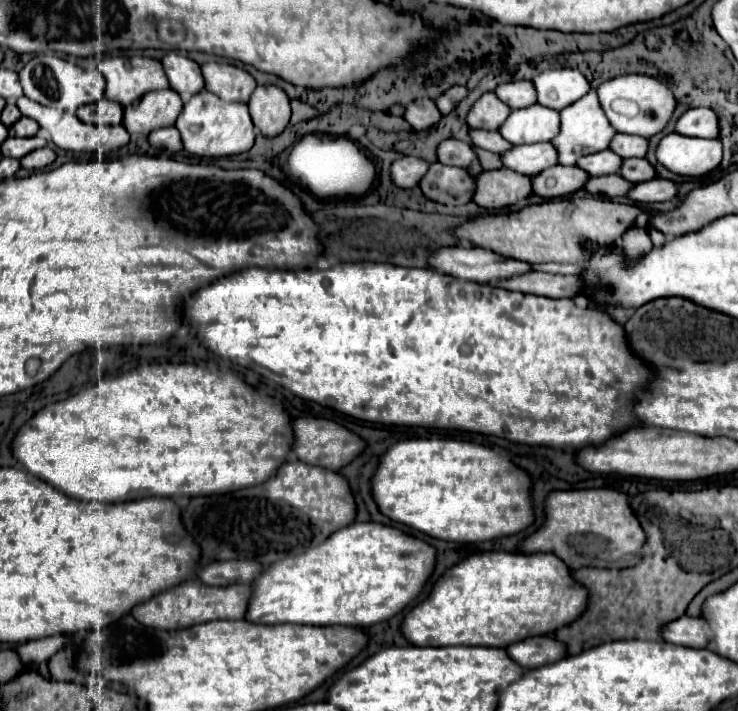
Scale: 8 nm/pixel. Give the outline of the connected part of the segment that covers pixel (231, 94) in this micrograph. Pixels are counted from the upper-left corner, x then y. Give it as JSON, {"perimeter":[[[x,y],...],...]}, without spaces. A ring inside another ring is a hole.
{"perimeter":[[[216,61],[204,63],[202,75],[204,75],[204,87],[224,101],[248,103],[256,87],[256,81],[248,71],[230,63],[216,63]],[[242,81],[244,81],[244,89],[242,89]]]}

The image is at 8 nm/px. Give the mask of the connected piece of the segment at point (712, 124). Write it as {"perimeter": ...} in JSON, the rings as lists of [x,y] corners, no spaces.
{"perimeter":[[[698,107],[698,109],[688,109],[674,125],[674,131],[680,135],[688,137],[708,137],[716,139],[718,137],[718,119],[716,113],[708,107]]]}

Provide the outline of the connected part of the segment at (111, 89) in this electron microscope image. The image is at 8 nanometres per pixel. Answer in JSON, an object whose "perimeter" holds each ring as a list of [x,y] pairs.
{"perimeter":[[[102,57],[98,69],[106,79],[106,99],[122,105],[132,103],[146,91],[168,87],[162,63],[150,57]]]}

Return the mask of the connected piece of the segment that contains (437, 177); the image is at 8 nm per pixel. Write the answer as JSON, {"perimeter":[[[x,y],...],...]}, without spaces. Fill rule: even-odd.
{"perimeter":[[[432,163],[428,175],[420,179],[422,193],[438,203],[464,205],[474,193],[474,179],[460,167]]]}

